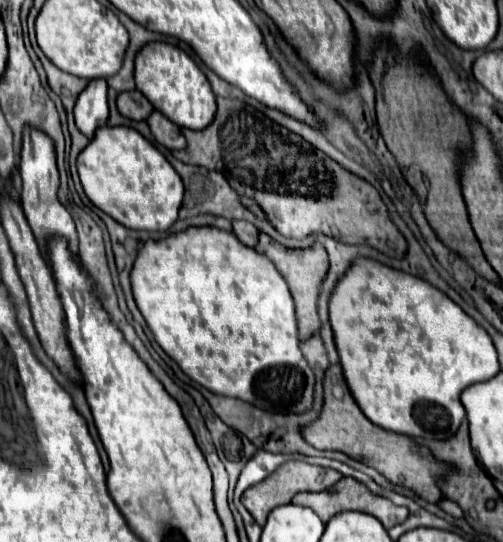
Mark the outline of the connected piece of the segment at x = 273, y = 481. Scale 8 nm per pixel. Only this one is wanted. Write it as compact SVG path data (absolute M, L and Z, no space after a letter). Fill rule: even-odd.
M286 462L278 468L278 472L274 472L272 476L268 476L268 480L248 488L248 492L244 492L244 500L242 504L246 506L246 510L254 516L254 520L264 526L266 522L266 516L272 508L280 506L280 504L288 504L290 498L296 494L296 492L322 492L322 490L328 490L332 484L336 484L338 480L342 478L342 474L338 470L332 470L332 468L322 468L322 466L310 466L306 462Z

